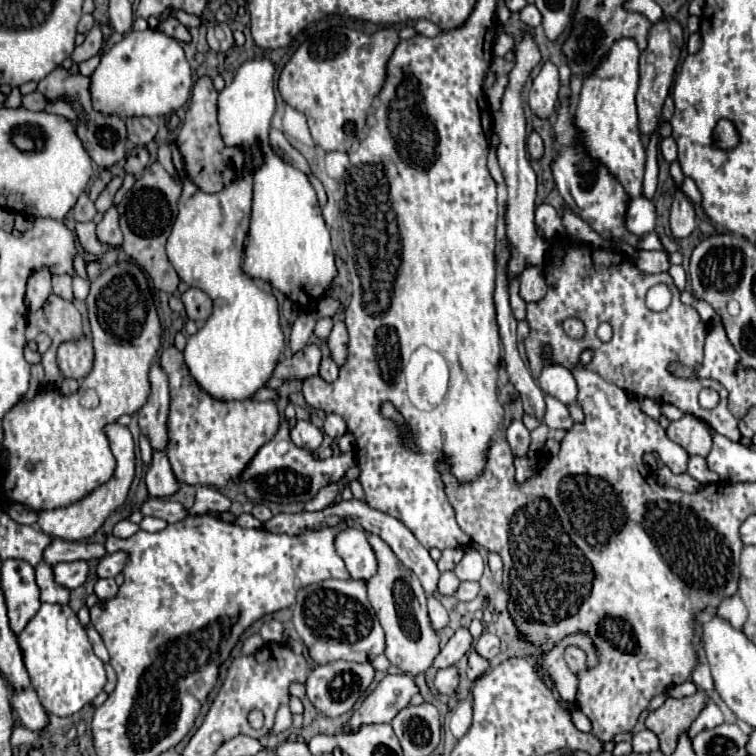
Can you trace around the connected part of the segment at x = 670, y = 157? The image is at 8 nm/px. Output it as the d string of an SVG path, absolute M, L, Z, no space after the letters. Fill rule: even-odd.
M667 137L667 139L661 141L661 155L669 163L673 163L677 159L677 145L675 145L675 139L673 137Z

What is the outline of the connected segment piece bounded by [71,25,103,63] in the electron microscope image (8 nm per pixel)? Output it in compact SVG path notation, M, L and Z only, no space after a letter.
M95 25L95 27L87 33L85 43L79 45L79 47L75 47L71 59L73 59L75 63L81 63L81 61L87 61L87 59L91 59L93 55L101 53L101 49L103 49L103 35L101 35L99 27Z

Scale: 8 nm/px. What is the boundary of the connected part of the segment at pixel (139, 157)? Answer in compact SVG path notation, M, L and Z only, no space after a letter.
M139 149L137 155L129 155L127 163L125 163L125 173L133 173L139 175L143 173L143 169L149 165L149 153L145 149Z

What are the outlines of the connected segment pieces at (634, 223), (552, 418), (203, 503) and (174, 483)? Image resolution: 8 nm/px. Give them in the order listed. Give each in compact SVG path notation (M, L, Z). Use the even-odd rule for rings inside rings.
M637 197L629 201L627 213L625 213L625 225L627 231L633 235L645 235L655 229L655 207L649 199Z
M545 394L544 397L546 402L544 423L547 423L551 429L569 429L573 425L573 419L567 407L549 395Z
M199 487L196 489L195 502L189 510L189 514L201 515L207 511L223 513L223 511L229 511L229 507L231 507L231 501L223 493L217 493L209 487ZM201 493L205 493L205 495L201 495Z
M153 451L153 459L147 469L145 483L147 483L149 495L153 497L169 497L179 489L179 481L171 471L165 451Z

